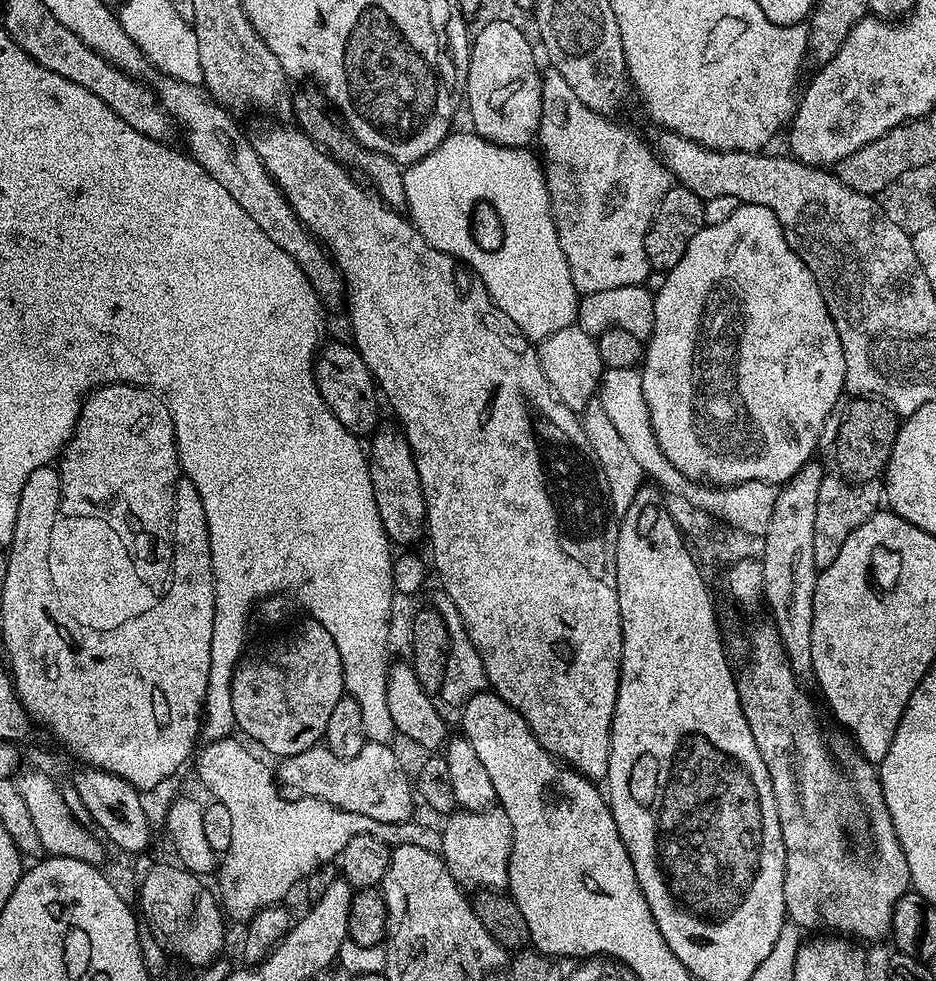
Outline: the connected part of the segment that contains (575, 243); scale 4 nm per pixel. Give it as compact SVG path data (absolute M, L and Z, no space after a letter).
M554 70L543 73L540 85L542 86L542 118L540 119L540 130L538 133L539 151L542 153L543 163L546 165L546 175L548 177L548 194L552 198L552 217L556 223L556 233L560 243L560 252L566 254L568 263L568 276L574 278L574 286L577 293L587 294L598 290L615 290L617 286L634 286L644 284L647 281L650 265L646 258L645 236L649 229L650 222L653 221L653 214L657 212L662 198L673 185L671 172L660 163L659 159L642 144L630 144L629 132L620 124L611 124L607 115L590 110L582 102L578 102L578 94L566 86L566 78Z

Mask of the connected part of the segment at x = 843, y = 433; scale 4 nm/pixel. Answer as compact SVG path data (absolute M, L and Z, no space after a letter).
M861 396L847 401L848 409L844 412L844 421L839 421L836 430L836 468L849 484L865 484L871 480L879 481L884 475L894 442L898 438L902 420L885 400L871 396Z

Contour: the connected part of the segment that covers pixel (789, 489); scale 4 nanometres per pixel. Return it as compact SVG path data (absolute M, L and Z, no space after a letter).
M809 462L788 479L776 493L774 514L770 514L770 526L764 531L764 579L763 603L768 603L771 623L780 635L784 653L797 677L807 677L812 670L810 658L810 634L814 622L814 586L818 570L814 566L814 518L818 511L818 489L822 486L826 469L817 462Z

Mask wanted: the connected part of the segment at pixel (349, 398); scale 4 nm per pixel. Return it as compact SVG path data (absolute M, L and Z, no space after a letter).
M351 343L327 344L323 345L314 364L318 390L326 406L330 406L334 418L338 418L338 422L342 422L342 426L346 426L350 434L354 434L357 438L371 437L381 423L380 404L382 408L382 396L375 380L372 379L372 372L366 366L366 362L362 362L362 358Z

